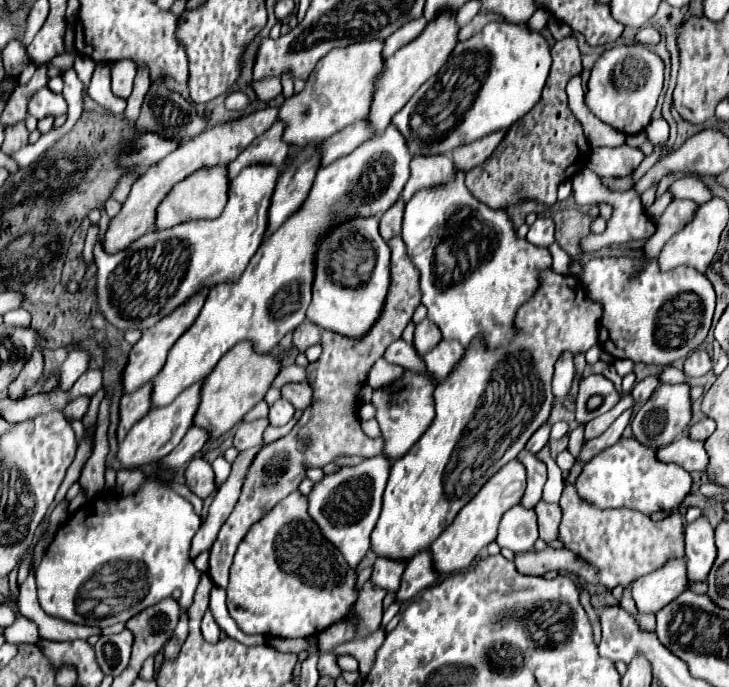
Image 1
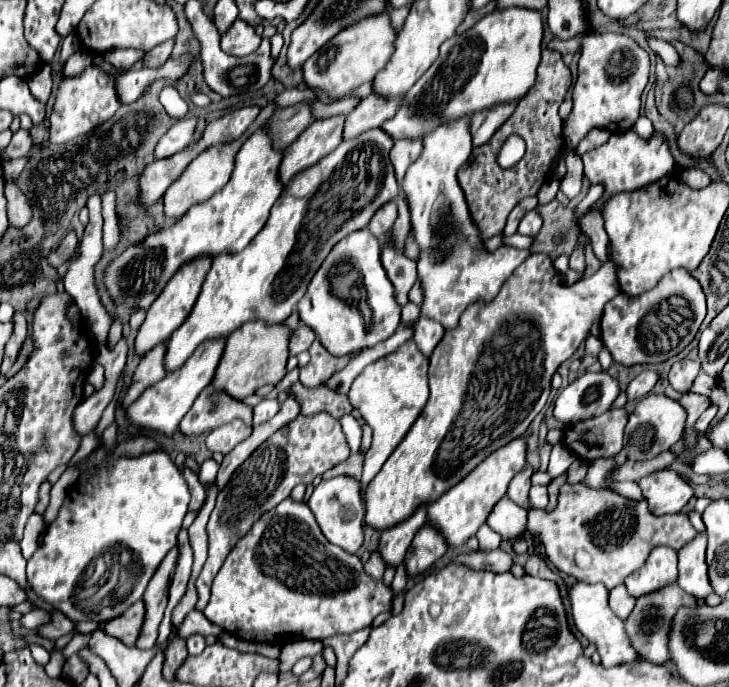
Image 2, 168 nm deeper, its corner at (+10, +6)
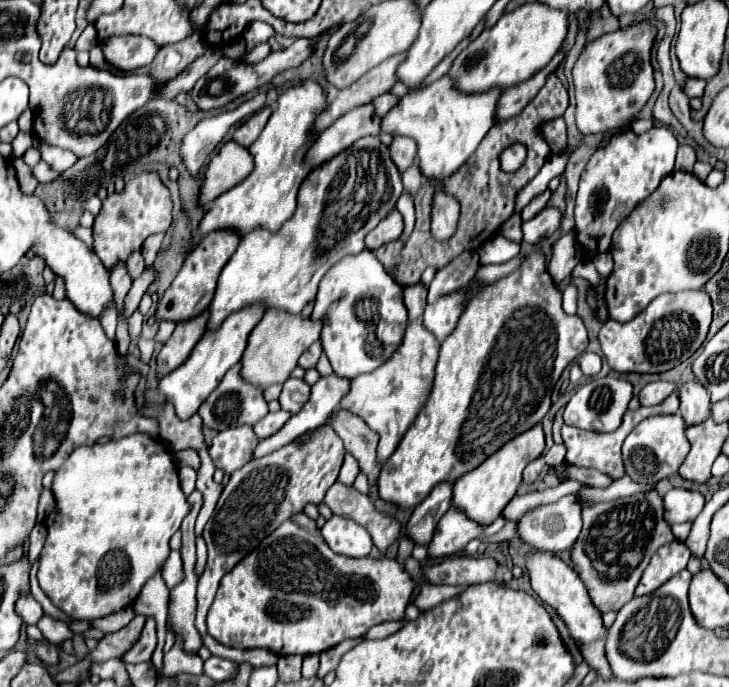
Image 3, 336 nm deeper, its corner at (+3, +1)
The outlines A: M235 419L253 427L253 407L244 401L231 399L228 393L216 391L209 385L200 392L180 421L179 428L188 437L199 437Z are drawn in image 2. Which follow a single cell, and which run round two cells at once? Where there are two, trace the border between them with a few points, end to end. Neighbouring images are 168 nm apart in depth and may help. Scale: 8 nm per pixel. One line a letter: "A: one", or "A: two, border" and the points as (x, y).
A: one

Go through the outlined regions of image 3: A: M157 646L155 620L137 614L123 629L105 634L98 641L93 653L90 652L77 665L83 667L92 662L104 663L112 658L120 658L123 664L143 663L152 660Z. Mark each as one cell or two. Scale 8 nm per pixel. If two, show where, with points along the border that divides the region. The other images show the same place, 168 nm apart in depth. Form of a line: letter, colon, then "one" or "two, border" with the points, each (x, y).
A: two, border (146, 618), (138, 637), (119, 657)

